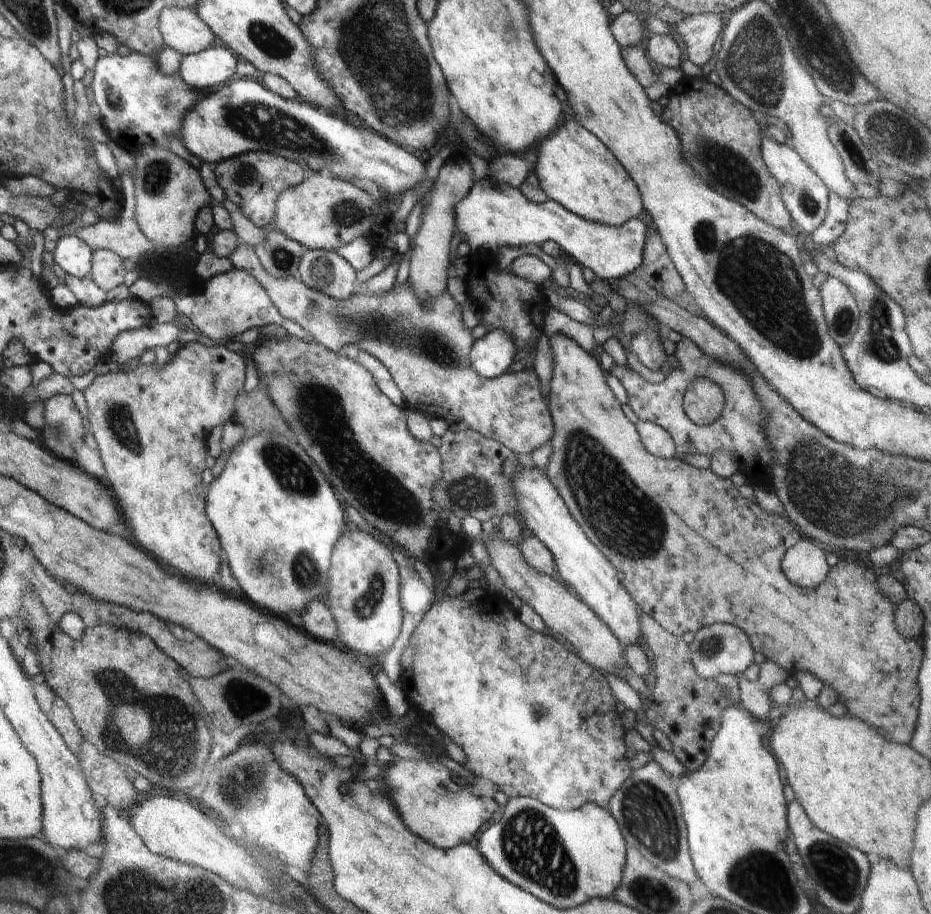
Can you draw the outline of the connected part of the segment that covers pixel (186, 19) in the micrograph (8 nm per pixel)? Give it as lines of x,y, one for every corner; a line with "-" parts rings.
166,7
159,14
160,37
165,47
182,55
194,54
216,44
211,28
188,7

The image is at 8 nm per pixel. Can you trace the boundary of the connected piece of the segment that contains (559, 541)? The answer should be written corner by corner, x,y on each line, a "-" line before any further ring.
535,466
522,468
513,481
517,490
518,517
525,518
525,530
536,535
552,553
556,570
566,584
574,588
576,596
580,597
606,624
616,638
624,644
632,644
640,634
639,612
633,598
627,593
624,585
616,578
615,568
610,561
592,544
584,534
580,525
572,518
570,511
559,492
544,474

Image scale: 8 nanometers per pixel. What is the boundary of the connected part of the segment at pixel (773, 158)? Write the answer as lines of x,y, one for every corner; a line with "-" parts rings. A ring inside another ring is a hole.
761,138
761,153
766,168
780,185
780,194
791,219
796,222
802,236
812,234
822,224
827,213
829,190
814,169
780,138

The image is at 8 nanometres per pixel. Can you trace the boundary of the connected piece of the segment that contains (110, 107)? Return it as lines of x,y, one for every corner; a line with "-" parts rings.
134,51
127,55
116,53
99,57
91,84
92,94
94,94
93,102
100,108
101,126
110,139
132,154
146,146
168,149
172,137
182,139
182,128
185,123
185,116
188,114
188,108
192,109
197,101
201,101
203,96
208,96
216,88
218,87
208,90
192,89
182,79
178,78
177,73
168,75
160,71
155,57

